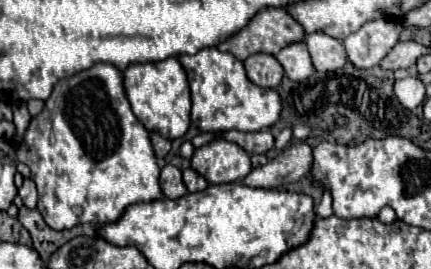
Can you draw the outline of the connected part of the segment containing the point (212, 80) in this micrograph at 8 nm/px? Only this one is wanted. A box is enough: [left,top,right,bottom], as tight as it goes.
[178,47,280,131]

